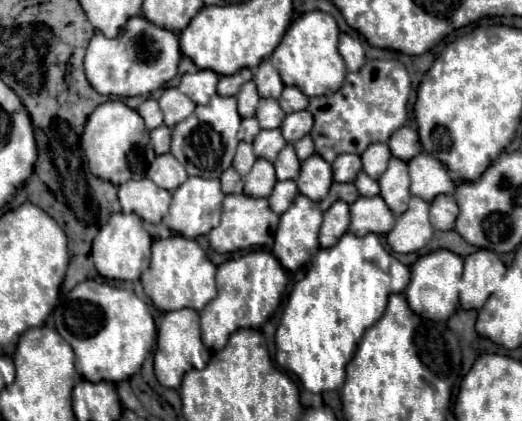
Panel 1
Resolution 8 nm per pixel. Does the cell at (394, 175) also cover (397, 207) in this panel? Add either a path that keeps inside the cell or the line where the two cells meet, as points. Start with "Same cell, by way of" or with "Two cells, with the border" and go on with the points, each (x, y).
Same cell, by way of (387, 194)

